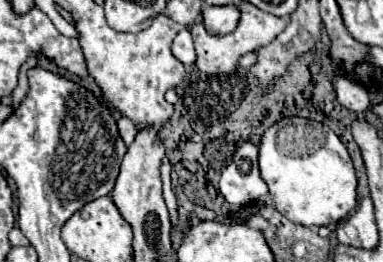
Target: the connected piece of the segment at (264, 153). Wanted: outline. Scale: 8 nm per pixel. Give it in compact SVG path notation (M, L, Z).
M286 116L272 124L258 144L260 174L270 188L274 208L302 226L334 226L357 205L357 177L350 154L326 124Z

